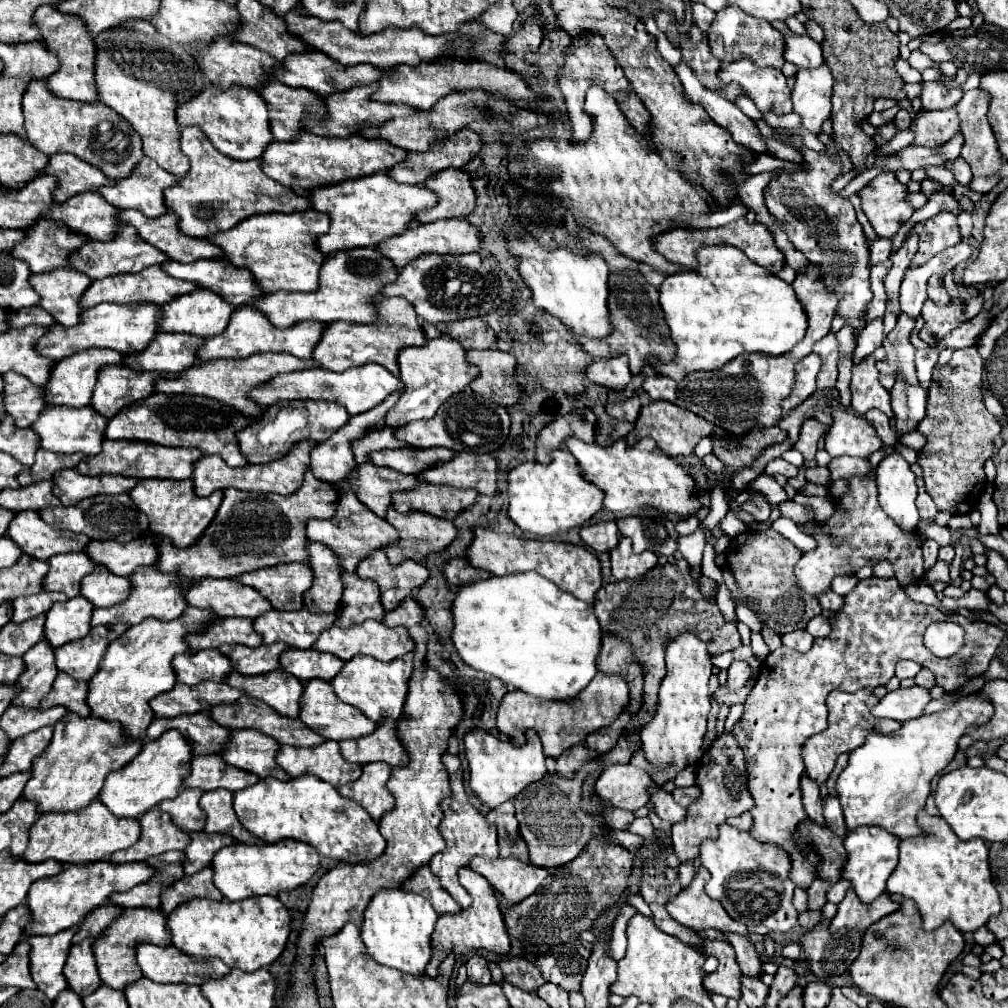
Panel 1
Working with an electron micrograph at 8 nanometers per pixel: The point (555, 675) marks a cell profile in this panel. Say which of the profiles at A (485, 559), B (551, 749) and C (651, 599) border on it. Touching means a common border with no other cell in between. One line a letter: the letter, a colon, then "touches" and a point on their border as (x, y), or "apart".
A: touches (549, 580)
B: touches (550, 698)
C: touches (597, 618)

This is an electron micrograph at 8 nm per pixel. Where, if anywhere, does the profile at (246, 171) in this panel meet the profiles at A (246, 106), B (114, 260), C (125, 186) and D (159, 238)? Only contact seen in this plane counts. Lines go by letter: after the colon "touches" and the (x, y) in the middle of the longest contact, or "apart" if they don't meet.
A: touches (220, 150)
B: apart
C: touches (162, 194)
D: touches (180, 230)

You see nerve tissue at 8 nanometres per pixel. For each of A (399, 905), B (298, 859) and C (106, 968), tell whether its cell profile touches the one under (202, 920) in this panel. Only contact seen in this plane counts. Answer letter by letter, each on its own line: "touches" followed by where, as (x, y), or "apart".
A: apart
B: touches (248, 897)
C: touches (167, 930)

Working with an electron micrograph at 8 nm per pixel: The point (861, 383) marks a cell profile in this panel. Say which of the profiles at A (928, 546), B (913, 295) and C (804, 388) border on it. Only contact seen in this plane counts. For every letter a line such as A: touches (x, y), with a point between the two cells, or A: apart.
A: apart
B: apart
C: apart

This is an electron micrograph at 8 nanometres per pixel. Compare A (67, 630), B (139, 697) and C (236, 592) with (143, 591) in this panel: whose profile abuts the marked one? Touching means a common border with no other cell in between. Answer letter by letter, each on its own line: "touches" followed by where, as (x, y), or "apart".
A: touches (91, 617)
B: touches (159, 619)
C: touches (182, 593)

